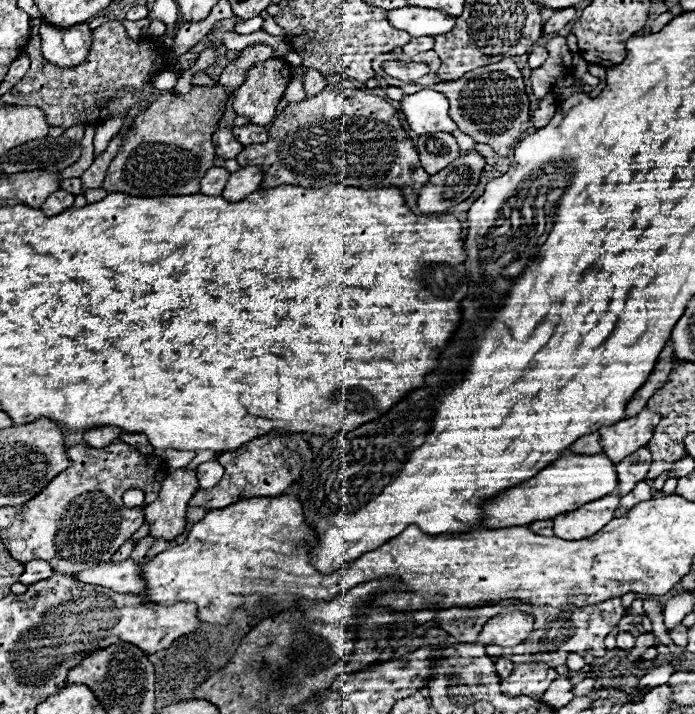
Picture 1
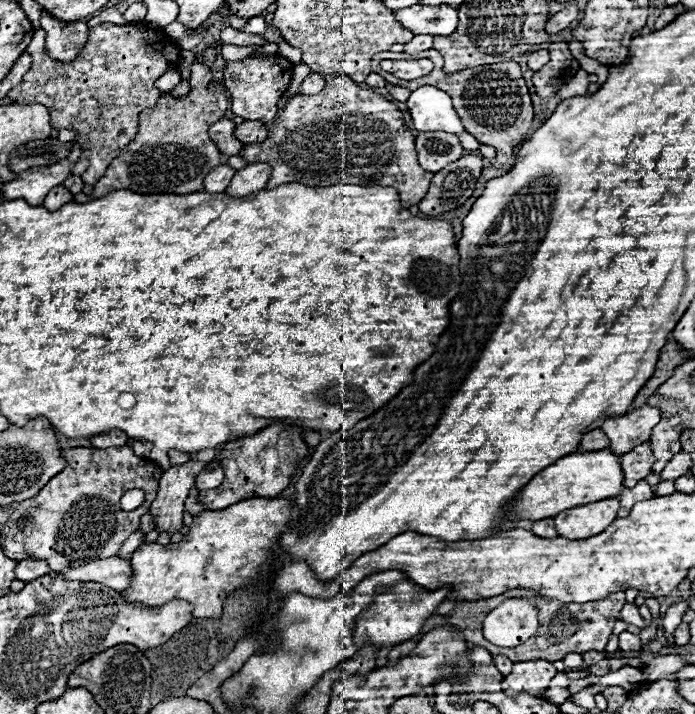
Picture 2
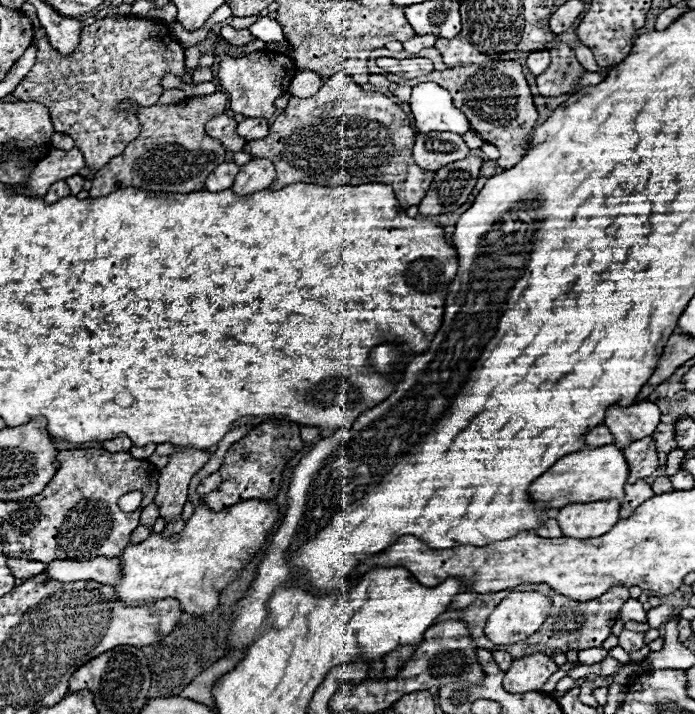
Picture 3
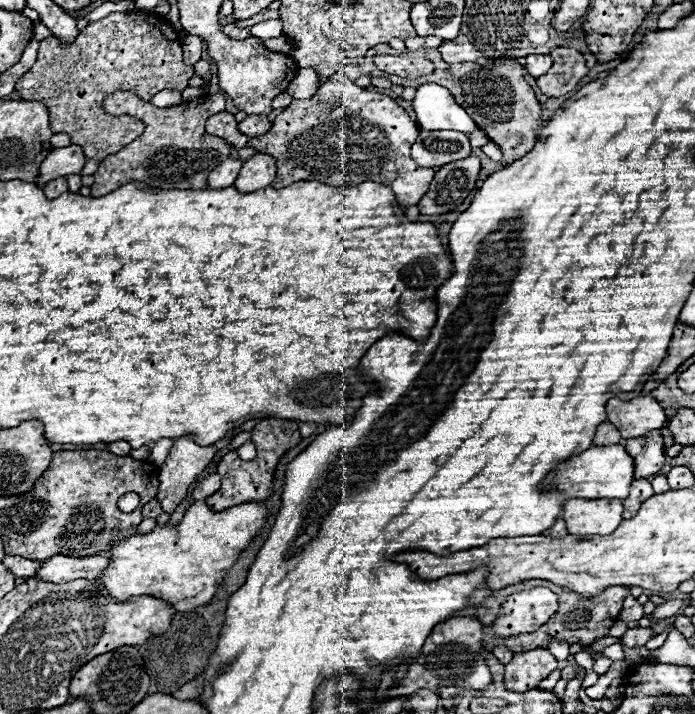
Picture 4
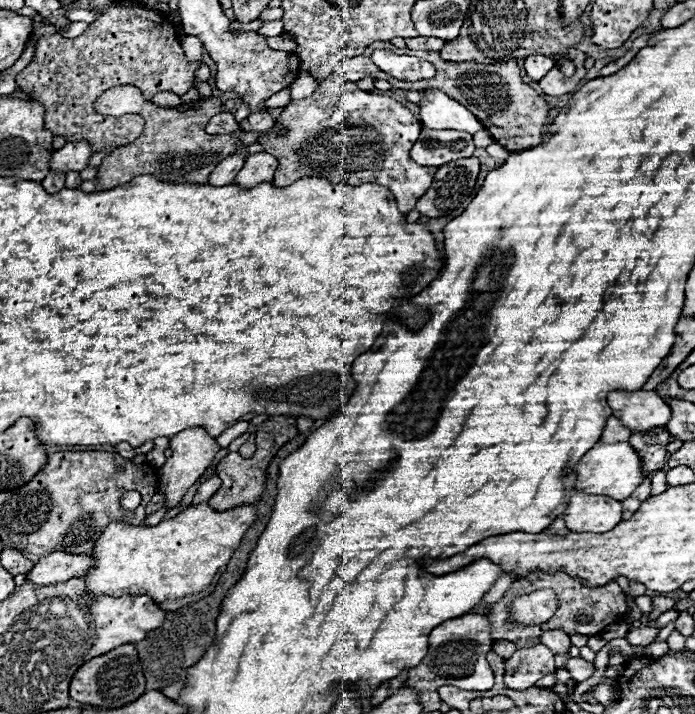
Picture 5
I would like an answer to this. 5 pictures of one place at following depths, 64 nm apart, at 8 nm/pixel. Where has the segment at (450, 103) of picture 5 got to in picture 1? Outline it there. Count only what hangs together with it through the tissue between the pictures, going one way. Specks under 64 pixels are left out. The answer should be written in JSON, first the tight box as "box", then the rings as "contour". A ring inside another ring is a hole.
{"box":[400,90,456,136],"contour":[[[420,90],[412,96],[404,96],[400,100],[400,110],[418,136],[456,130],[456,124],[448,116],[448,98],[440,92]]]}

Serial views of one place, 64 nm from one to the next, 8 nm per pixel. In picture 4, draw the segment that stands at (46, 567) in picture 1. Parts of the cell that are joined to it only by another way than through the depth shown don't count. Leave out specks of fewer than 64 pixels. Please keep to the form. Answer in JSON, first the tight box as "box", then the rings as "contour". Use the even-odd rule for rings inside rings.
{"box":[4,556,40,578],"contour":[[[6,556],[4,558],[4,566],[18,578],[30,578],[34,576],[38,570],[40,570],[40,562],[36,560],[26,560],[26,558],[20,558],[20,556]]]}

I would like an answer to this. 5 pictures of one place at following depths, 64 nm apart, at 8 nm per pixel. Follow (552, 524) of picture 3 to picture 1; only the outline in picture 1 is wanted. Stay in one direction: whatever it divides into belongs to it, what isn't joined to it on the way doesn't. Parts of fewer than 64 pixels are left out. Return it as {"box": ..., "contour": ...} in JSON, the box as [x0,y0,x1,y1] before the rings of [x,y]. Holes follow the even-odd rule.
{"box":[528,520,552,536],"contour":[[[536,520],[532,524],[528,524],[528,528],[540,536],[552,536],[552,520]]]}

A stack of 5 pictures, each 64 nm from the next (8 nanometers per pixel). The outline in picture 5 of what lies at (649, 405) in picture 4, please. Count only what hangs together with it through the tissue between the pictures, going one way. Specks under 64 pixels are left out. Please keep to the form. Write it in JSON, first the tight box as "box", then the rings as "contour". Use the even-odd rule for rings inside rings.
{"box":[608,390,670,434],"contour":[[[614,390],[608,394],[608,406],[612,408],[612,416],[618,418],[632,434],[662,428],[670,420],[668,404],[664,404],[654,390]]]}

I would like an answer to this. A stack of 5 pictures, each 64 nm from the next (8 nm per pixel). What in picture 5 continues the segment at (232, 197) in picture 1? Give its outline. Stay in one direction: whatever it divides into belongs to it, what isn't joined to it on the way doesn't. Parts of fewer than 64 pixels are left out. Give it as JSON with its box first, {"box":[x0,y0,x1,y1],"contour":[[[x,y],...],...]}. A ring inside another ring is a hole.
{"box":[236,152,278,188],"contour":[[[266,152],[252,154],[246,158],[244,168],[236,176],[236,184],[240,188],[254,188],[262,182],[272,182],[276,166],[278,166],[278,160],[272,154],[266,154]]]}

